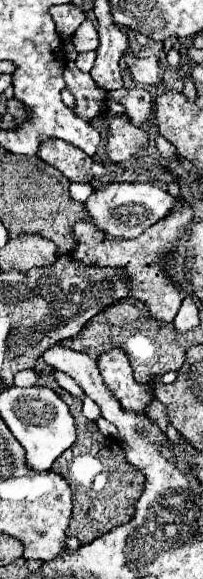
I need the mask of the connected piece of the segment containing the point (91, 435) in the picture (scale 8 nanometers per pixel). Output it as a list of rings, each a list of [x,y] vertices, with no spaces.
[[[46,367],[44,371],[38,373],[38,385],[54,389],[68,405],[74,421],[76,421],[76,441],[70,449],[66,449],[52,465],[52,471],[64,477],[72,489],[72,517],[68,525],[68,535],[74,535],[82,545],[94,541],[96,537],[104,535],[108,529],[114,529],[122,523],[128,523],[130,517],[134,515],[134,505],[138,497],[142,495],[144,489],[144,475],[136,471],[124,457],[124,449],[118,445],[116,439],[104,437],[96,423],[86,419],[82,415],[82,403],[72,397],[66,389],[62,389],[54,375],[52,369]]]

